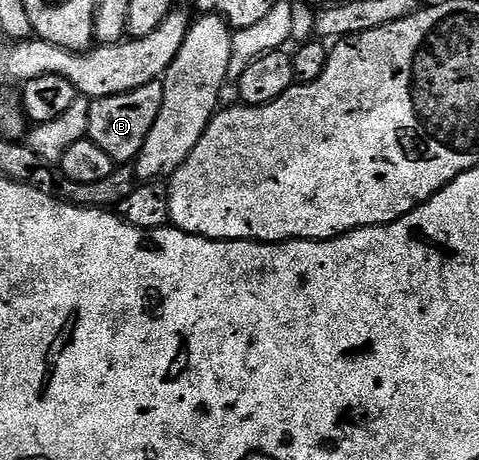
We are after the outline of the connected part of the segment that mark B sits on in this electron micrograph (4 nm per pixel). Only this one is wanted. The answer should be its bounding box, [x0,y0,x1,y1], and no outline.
[87,82,162,165]

